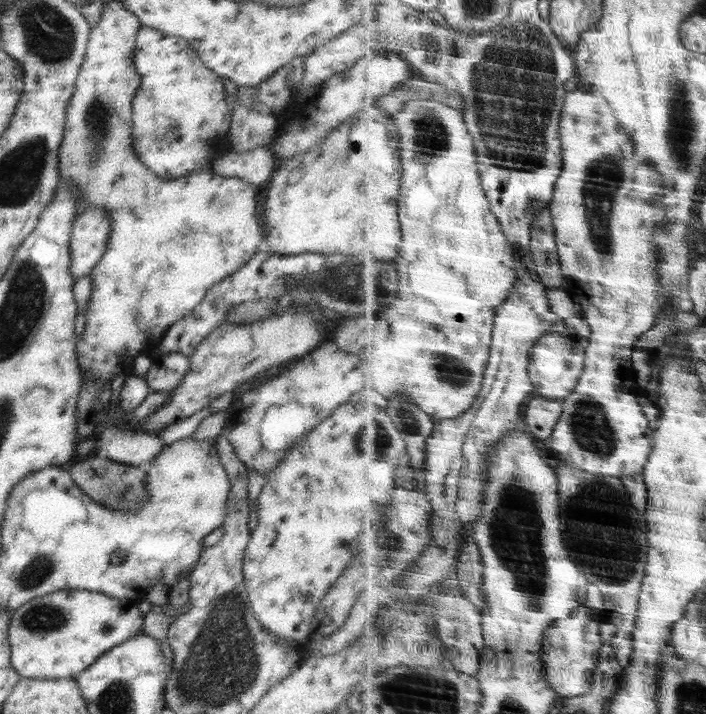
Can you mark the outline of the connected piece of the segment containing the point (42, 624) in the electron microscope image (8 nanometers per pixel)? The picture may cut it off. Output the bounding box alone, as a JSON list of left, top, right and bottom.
[8,589,144,679]

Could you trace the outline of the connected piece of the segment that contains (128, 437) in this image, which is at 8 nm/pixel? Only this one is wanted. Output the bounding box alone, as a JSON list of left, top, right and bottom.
[96,428,165,473]

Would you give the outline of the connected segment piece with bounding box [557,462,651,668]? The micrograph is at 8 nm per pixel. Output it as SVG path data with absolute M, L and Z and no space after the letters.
M560 462L557 468L561 483L562 530L566 542L572 548L576 564L586 568L592 584L596 584L604 596L608 614L618 626L618 634L612 638L618 658L630 666L636 654L634 630L641 611L641 594L650 568L650 527L645 512L633 506L632 494L620 477L595 475L568 462Z

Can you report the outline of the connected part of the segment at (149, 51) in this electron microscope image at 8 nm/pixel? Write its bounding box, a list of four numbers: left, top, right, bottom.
[131,27,233,179]

